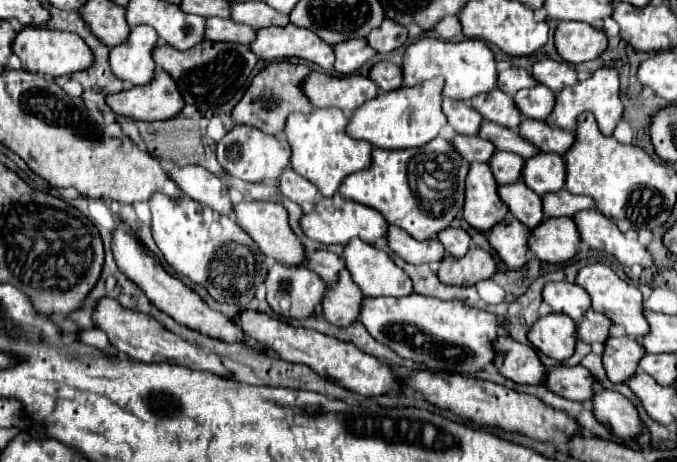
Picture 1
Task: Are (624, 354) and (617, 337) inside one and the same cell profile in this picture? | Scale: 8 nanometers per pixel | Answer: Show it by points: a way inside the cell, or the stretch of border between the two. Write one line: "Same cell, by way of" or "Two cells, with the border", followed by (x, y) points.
Same cell, by way of (623, 345)

